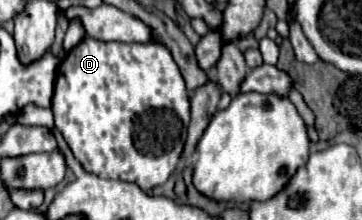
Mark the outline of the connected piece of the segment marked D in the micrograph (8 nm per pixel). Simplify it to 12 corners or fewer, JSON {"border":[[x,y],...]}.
{"border":[[86,37],[52,113],[86,173],[162,185],[190,101],[162,43]]}

